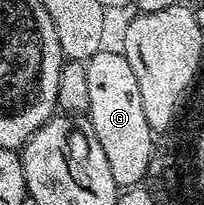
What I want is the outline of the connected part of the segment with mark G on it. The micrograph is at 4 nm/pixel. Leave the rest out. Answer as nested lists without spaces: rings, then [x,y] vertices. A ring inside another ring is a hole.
[[[98,51],[93,58],[86,60],[86,65],[91,106],[89,126],[97,141],[101,141],[101,149],[105,149],[116,188],[130,189],[146,180],[154,151],[149,121],[145,121],[145,109],[141,106],[137,77],[127,58],[117,52]]]

